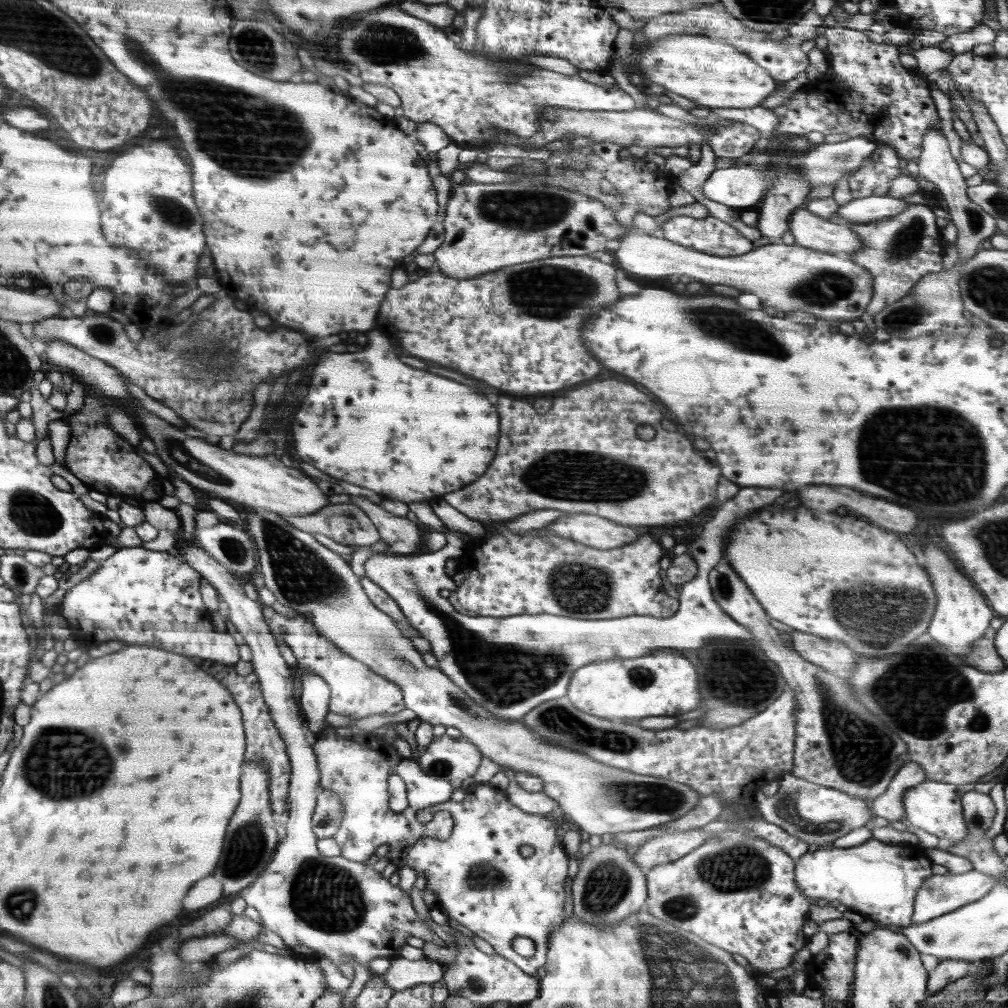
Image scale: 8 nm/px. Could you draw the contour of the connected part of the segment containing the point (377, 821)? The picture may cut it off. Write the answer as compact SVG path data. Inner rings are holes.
M324 726L319 730L316 739L315 754L319 757L324 788L334 789L334 793L340 794L343 806L346 807L343 824L333 837L340 847L342 857L364 863L364 860L368 860L374 854L378 846L390 844L388 863L394 864L397 872L400 872L407 860L408 849L422 837L446 840L454 832L454 818L442 818L442 820L436 818L436 822L426 823L421 823L418 819L420 810L451 800L450 796L455 788L448 779L429 775L416 760L400 756L392 744L384 738L358 737L350 727ZM390 774L398 774L406 787L408 807L401 813L390 810L390 794L388 794Z

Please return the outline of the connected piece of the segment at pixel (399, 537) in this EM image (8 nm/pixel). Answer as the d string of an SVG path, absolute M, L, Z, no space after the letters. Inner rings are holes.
M350 495L352 504L359 506L380 532L380 539L387 542L385 552L412 555L425 550L425 531L420 524L406 517L396 516L368 498Z

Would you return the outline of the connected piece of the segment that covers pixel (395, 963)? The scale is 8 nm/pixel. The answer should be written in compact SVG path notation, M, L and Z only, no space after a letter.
M400 957L393 959L390 969L382 975L386 985L396 992L411 988L414 985L430 984L442 980L444 967L432 959L408 960Z

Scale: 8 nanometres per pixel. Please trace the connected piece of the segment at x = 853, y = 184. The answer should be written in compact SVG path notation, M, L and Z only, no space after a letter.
M880 161L862 168L848 179L850 196L853 200L870 196L888 195L892 180L900 176L898 168L888 168Z

